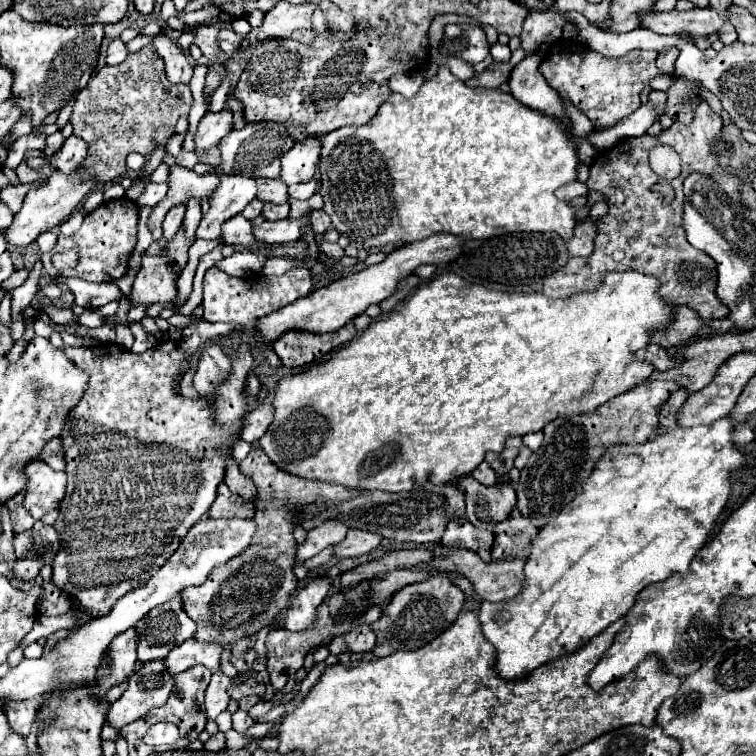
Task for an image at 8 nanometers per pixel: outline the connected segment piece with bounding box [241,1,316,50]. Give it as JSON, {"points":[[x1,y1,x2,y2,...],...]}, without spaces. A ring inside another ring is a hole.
{"points":[[277,2,273,10,265,14,265,20,259,28,253,28,245,40,241,42,241,50,247,50,249,46,269,40,269,38,293,38,305,44,311,44,315,32,311,24,311,14,316,8,316,2,304,2,299,6,293,6,289,2]]}

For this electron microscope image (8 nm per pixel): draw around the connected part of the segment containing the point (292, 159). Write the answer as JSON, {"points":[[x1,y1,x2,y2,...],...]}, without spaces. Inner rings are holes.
{"points":[[309,138,307,142,297,142,287,154,281,156,281,180,291,186,299,182,309,182,317,170,321,152,321,140]]}

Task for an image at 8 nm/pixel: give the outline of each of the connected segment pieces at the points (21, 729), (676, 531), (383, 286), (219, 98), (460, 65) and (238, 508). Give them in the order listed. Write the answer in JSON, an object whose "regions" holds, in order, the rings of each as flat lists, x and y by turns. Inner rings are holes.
{"regions":[[[25,700,25,702,7,702,5,716,11,730,19,736,29,736,31,724,35,722,35,714,39,708,39,700]],[[721,418,711,426,693,426,693,428,673,428,667,430,665,434,647,440,641,446,615,446,609,452,605,452,601,456,601,460,595,464,593,474,587,478,587,482,583,484,583,490,575,496,575,500,571,504,567,504,559,516,555,520,551,520,547,526,543,526,539,530,539,534,533,538,531,542,531,552,525,558,525,582,523,588,519,592,519,596,507,600,507,602,483,602,481,610,479,610,479,622,481,622,481,630,483,636,493,644,497,656,495,656,495,672,503,678,503,680,521,680,527,674,531,674,537,666,551,662,553,658,559,658,563,654,573,654,579,648,583,648,593,636,601,634,607,626,611,626,617,618,623,618,635,604,639,592,643,588,647,588,649,584,659,584,665,578,669,578,673,572,681,572,685,574,685,570,689,570,689,562,695,558,697,550,707,542,717,516,721,514,723,506,729,500,731,494,731,480,733,474,743,466,743,454,731,444,731,434,733,434,733,424,729,418]],[[435,234,421,242,413,242,405,248,391,252,381,264,369,266,347,278,335,280,329,286,323,286,323,288,311,292,309,296,285,306,283,310,277,310,277,312,261,318,255,326,257,336,261,336,261,340,265,344,273,344,277,338,281,338,289,330,307,330,307,332,315,332,315,334,335,332,341,326,345,326,347,322,351,322,355,316,363,314,367,310,367,306,379,304,385,298,389,298,397,290,399,280,413,274,413,270,419,268,421,264,445,264,445,262,451,262,453,258,457,258,459,252,461,252,461,238,451,236,451,234]],[[223,78,223,82,221,82,221,86,213,92,213,96,211,96,211,104,209,104,209,112,219,112,223,106,225,106,225,100,227,100,227,96,231,94,231,88,229,88,229,80,227,78]],[[450,56,446,59,447,68,453,72,458,79,465,81,475,75,472,65,461,60,461,58,455,58,455,56]],[[225,484,219,486,217,498,209,510,209,518,253,518,255,512,249,504,235,502,233,494]]]}

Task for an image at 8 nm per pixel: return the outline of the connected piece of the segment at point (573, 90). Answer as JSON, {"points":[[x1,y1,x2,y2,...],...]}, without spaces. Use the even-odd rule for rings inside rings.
{"points":[[557,42,549,48,549,54,545,56,545,60,539,66,543,78,547,80,547,84,559,92,561,98,569,100,575,108,579,108,595,126,595,130,605,130,613,124,617,124,619,120,623,120,625,116,629,116,631,112,635,112,641,106,639,94,643,90,643,86,649,84,649,80,659,74,657,66,655,66,655,52,645,52,645,50,631,50,625,56,619,58,607,58,601,56,599,52,593,52,591,48,585,48,581,42]]}

